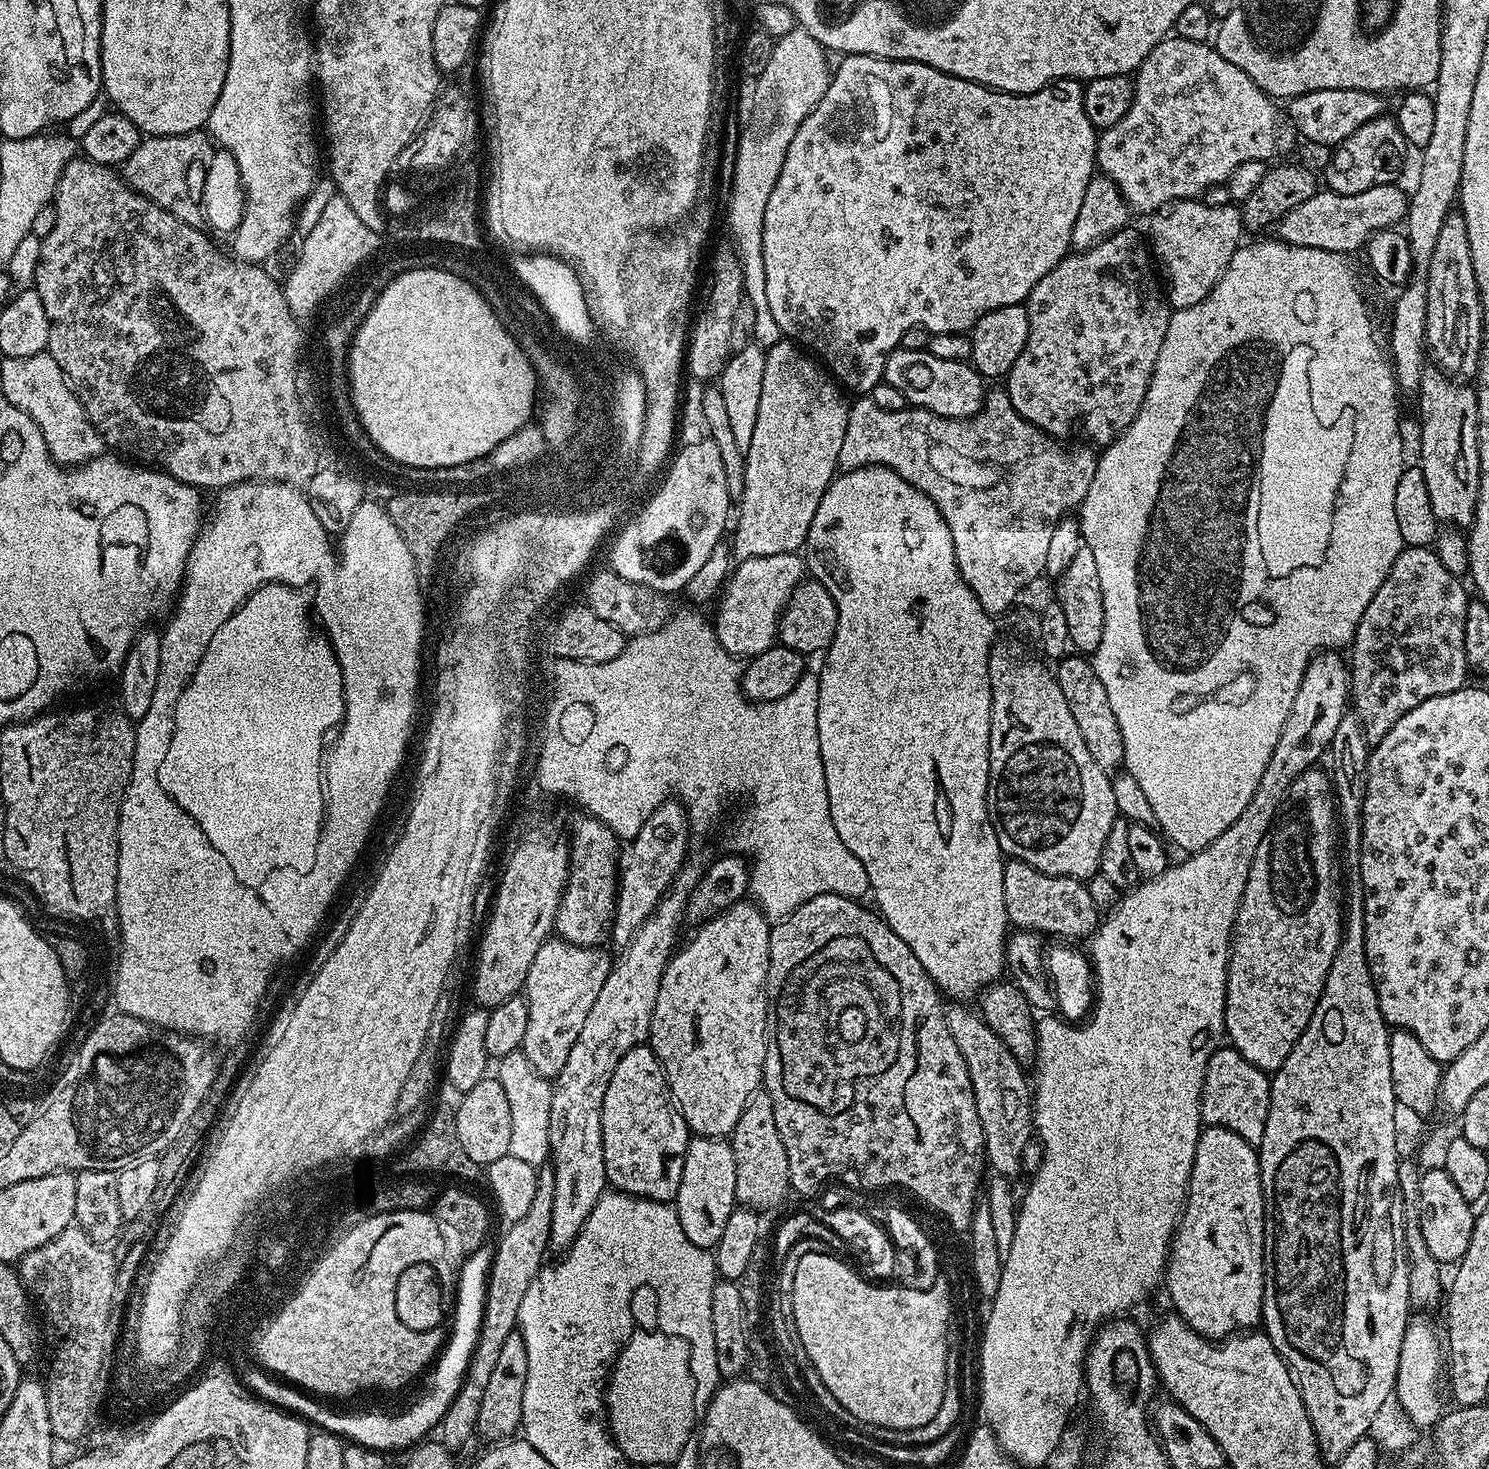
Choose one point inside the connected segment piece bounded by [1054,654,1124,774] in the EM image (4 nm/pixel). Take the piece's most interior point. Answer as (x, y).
(1083, 690)

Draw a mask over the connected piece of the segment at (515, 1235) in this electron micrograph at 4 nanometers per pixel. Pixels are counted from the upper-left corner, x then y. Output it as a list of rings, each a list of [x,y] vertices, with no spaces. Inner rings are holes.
[[[544,1166],[536,1173],[534,1202],[530,1202],[530,1210],[526,1210],[526,1214],[522,1218],[518,1218],[518,1222],[509,1224],[503,1229],[505,1231],[504,1237],[501,1238],[500,1245],[498,1243],[495,1245],[492,1253],[492,1268],[488,1272],[488,1289],[486,1290],[486,1298],[484,1299],[484,1313],[482,1314],[482,1322],[480,1323],[480,1333],[476,1339],[476,1345],[472,1351],[472,1357],[468,1363],[468,1369],[464,1375],[462,1386],[458,1390],[454,1402],[450,1402],[450,1410],[446,1410],[446,1414],[440,1420],[438,1439],[447,1448],[459,1450],[476,1432],[478,1410],[482,1410],[482,1397],[485,1394],[490,1373],[494,1371],[494,1362],[498,1359],[498,1353],[502,1350],[502,1345],[506,1342],[506,1338],[512,1331],[517,1329],[516,1319],[518,1318],[518,1306],[522,1306],[522,1298],[526,1295],[526,1289],[528,1289],[530,1282],[538,1275],[542,1265],[545,1263],[546,1257],[544,1257],[544,1251],[547,1253],[550,1248],[548,1235],[550,1234],[550,1214],[553,1208],[554,1170],[551,1166]]]

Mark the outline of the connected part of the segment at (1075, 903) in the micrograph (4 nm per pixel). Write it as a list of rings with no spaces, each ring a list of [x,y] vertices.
[[[1009,859],[1005,863],[1002,874],[1002,895],[1006,898],[1009,925],[1015,926],[1017,929],[1043,934],[1045,937],[1069,936],[1067,938],[1069,941],[1076,942],[1079,936],[1091,937],[1098,927],[1098,909],[1094,898],[1090,898],[1087,883],[1075,880],[1073,876],[1051,876],[1034,870],[1034,866],[1030,866],[1026,862]]]

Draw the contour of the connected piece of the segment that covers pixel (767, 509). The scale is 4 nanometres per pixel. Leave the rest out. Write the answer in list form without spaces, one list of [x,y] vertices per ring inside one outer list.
[[[782,338],[773,348],[765,351],[764,357],[766,370],[762,374],[758,422],[754,422],[754,438],[750,438],[744,457],[745,490],[738,501],[740,517],[734,520],[736,552],[740,558],[799,553],[805,547],[810,522],[814,522],[814,513],[818,511],[818,502],[822,502],[822,494],[826,494],[840,468],[838,454],[842,454],[842,438],[846,438],[849,405],[846,400],[844,404],[845,393],[803,347]]]

